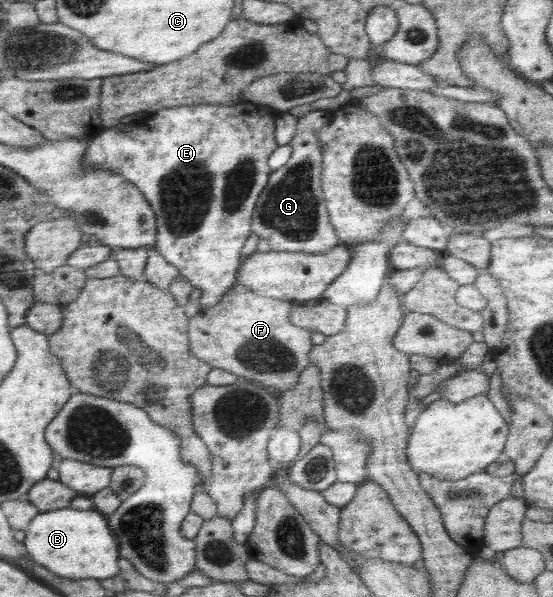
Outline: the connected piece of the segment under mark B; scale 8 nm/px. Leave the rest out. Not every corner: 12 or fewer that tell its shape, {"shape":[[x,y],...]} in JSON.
{"shape":[[41,512],[23,545],[66,578],[112,578],[119,545],[106,515]]}

